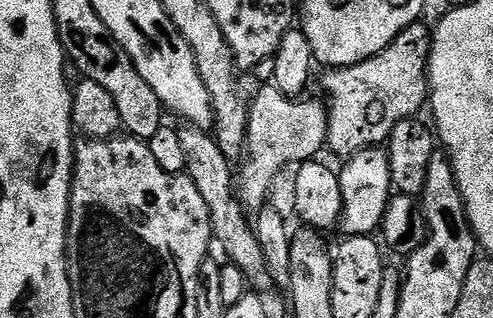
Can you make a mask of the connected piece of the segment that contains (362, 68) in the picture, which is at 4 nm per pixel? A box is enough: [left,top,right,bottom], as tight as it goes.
[323,21,432,156]

